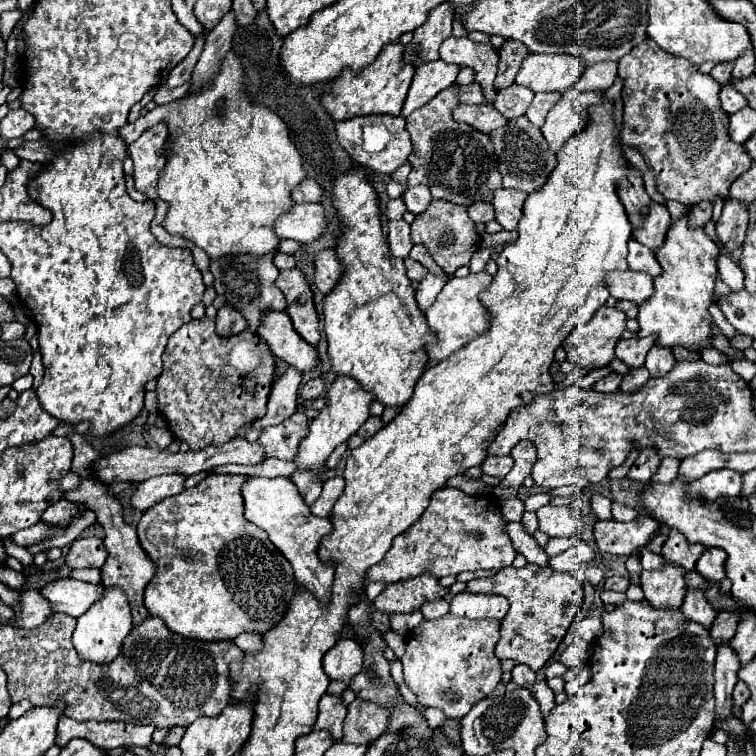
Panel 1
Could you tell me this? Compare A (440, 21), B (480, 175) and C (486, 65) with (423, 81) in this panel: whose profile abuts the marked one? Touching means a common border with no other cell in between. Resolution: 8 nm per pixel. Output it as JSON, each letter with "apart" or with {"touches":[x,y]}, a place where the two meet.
{"A":{"touches":[427,61]},"B":{"touches":[429,99]},"C":{"touches":[449,62]}}

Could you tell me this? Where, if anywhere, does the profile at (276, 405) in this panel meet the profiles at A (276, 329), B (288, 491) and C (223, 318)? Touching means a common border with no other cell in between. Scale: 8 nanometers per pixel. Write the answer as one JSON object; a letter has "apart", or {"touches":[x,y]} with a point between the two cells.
{"A":{"touches":[296,369]},"B":"apart","C":"apart"}

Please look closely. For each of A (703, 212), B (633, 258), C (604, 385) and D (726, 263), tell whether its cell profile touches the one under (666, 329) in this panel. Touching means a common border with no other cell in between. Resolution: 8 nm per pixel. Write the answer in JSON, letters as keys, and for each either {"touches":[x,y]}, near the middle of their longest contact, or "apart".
{"A":{"touches":[689,225]},"B":{"touches":[659,264]},"C":"apart","D":{"touches":[717,262]}}

